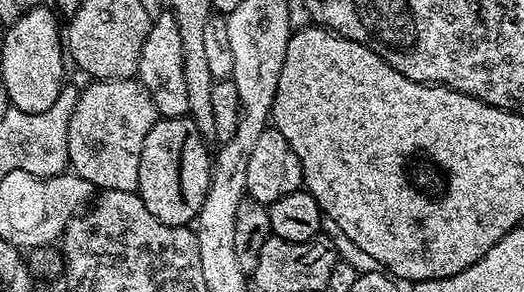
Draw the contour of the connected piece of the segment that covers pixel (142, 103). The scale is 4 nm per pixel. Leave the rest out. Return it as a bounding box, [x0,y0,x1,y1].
[67,79,157,192]

